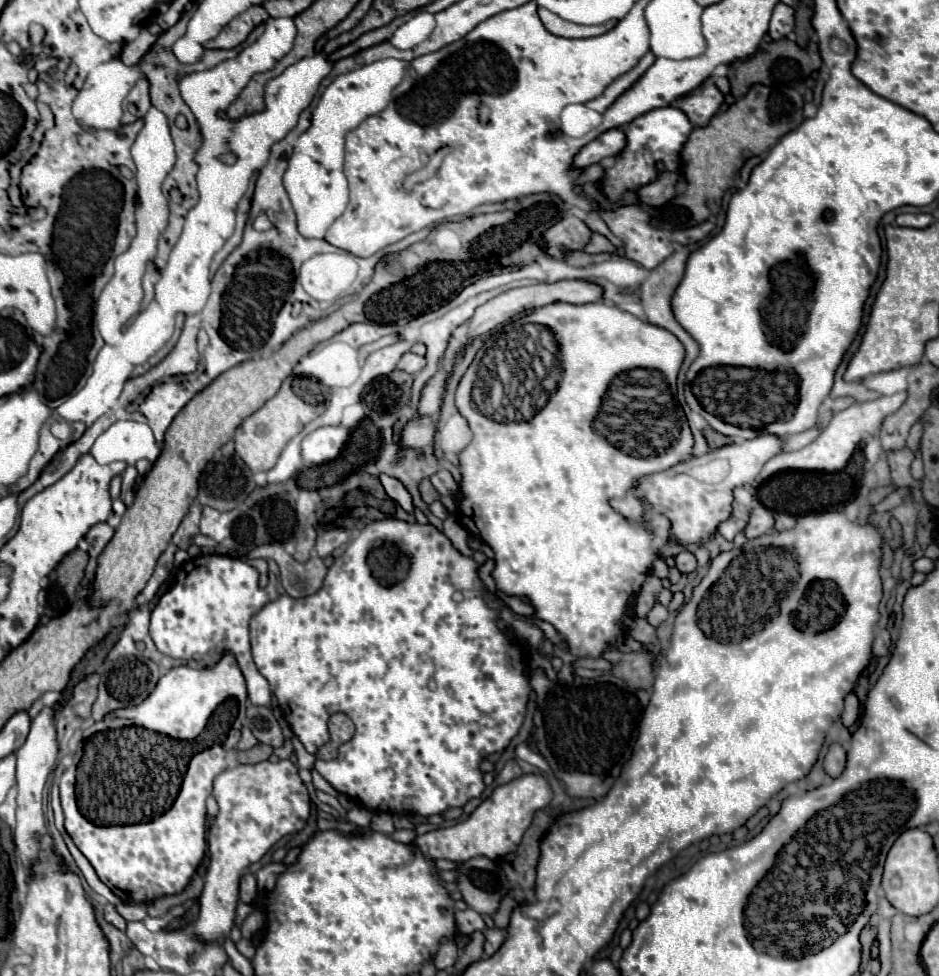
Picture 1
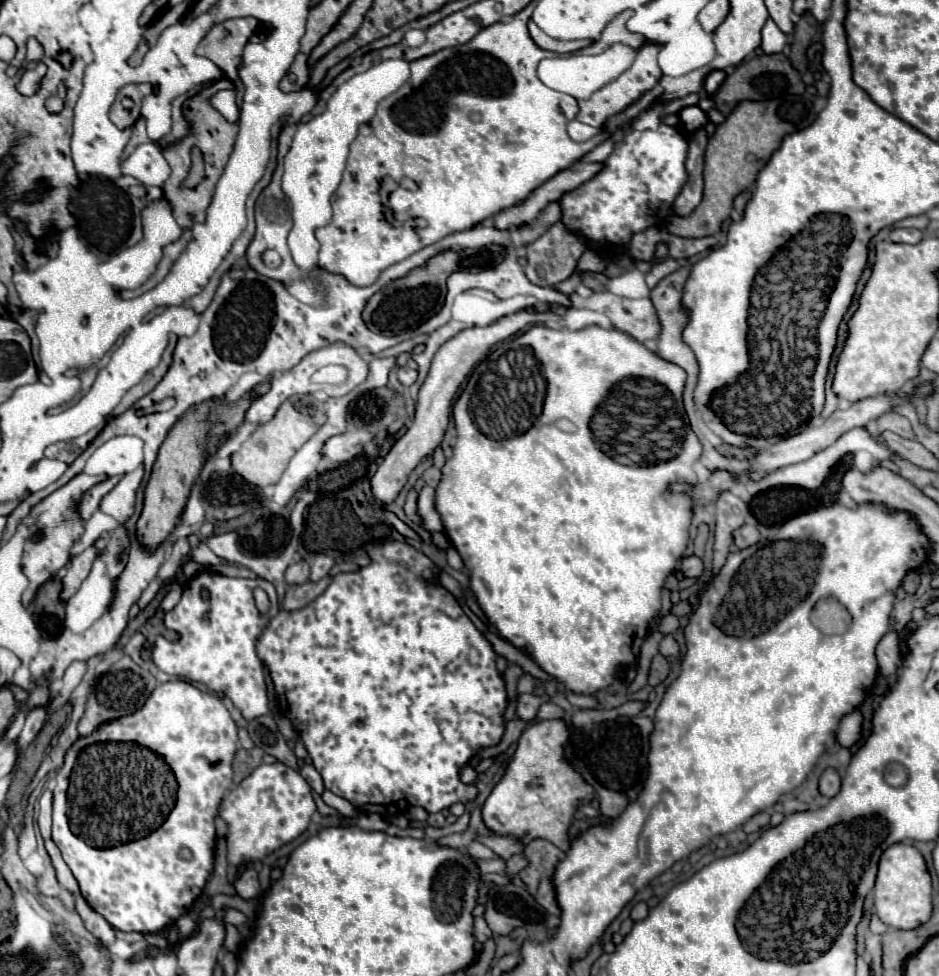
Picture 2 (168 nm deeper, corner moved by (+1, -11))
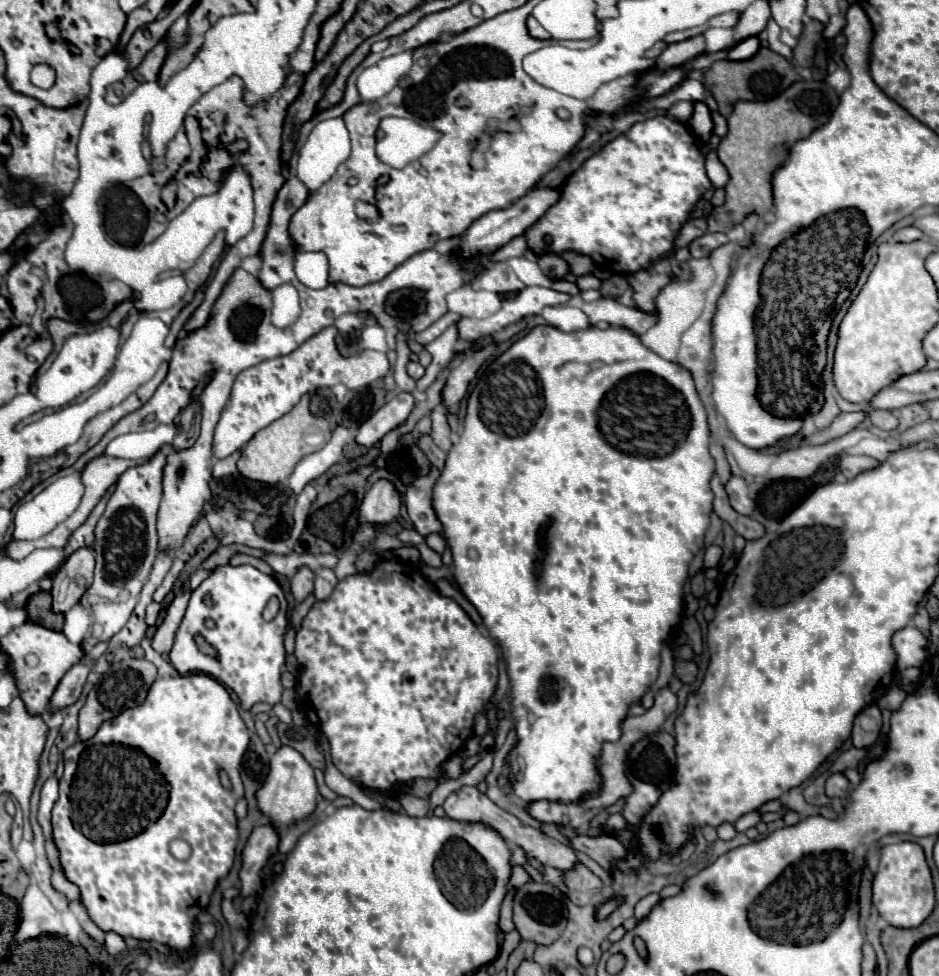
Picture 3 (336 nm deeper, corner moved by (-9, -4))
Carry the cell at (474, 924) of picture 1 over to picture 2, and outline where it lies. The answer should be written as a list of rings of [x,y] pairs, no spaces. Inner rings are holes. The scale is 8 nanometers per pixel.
[[[476,917],[476,921],[474,921],[474,935],[476,935],[476,939],[478,939],[480,943],[484,943],[486,939],[492,937],[492,931],[490,931],[490,927],[486,925],[484,917]]]

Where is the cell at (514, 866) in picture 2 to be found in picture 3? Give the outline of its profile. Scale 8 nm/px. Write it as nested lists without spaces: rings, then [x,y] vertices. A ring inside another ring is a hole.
[[[464,786],[464,788],[456,790],[456,792],[452,792],[452,794],[446,798],[446,802],[444,802],[444,810],[446,810],[446,814],[448,814],[450,818],[454,818],[454,820],[458,820],[458,822],[476,822],[476,824],[484,824],[484,826],[492,828],[492,830],[498,832],[506,842],[512,842],[512,844],[520,846],[520,848],[526,852],[526,856],[534,858],[534,860],[540,862],[542,866],[552,866],[552,868],[558,868],[558,870],[568,870],[568,868],[572,868],[574,862],[578,860],[576,854],[574,854],[574,850],[572,850],[570,846],[560,844],[558,840],[554,840],[554,838],[542,834],[540,830],[536,830],[536,828],[532,828],[532,826],[522,824],[516,816],[504,812],[504,810],[498,808],[494,802],[490,802],[490,798],[488,798],[486,794],[480,794],[478,788],[474,788],[474,786]]]

